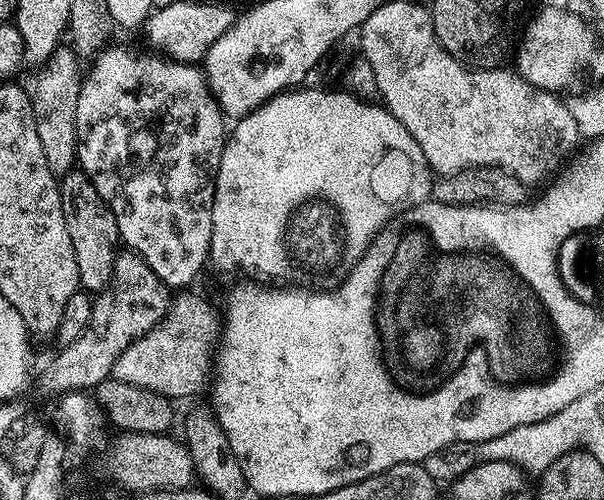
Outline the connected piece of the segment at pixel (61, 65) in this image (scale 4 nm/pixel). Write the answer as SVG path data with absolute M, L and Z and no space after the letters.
M59 45L38 68L35 80L29 86L33 121L37 125L37 137L41 137L41 149L45 149L45 161L56 176L76 166L77 145L77 97L81 93L83 75L79 71L80 56L67 45Z

